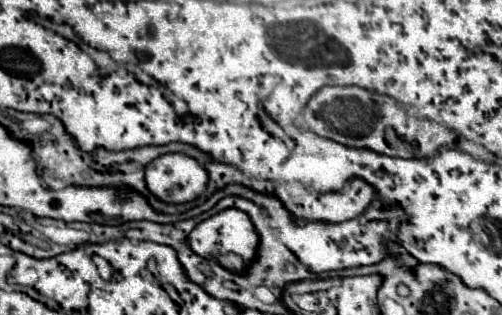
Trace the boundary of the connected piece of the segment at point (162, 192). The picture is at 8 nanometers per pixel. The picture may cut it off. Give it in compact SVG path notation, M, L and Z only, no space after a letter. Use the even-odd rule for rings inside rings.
M170 153L154 159L144 169L148 191L164 203L188 203L202 195L208 177L198 161L192 157Z

